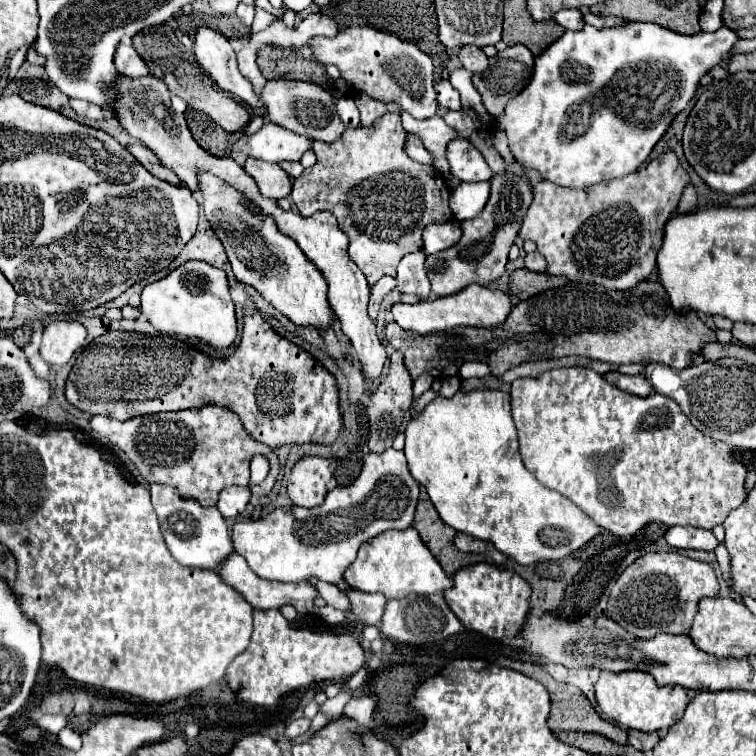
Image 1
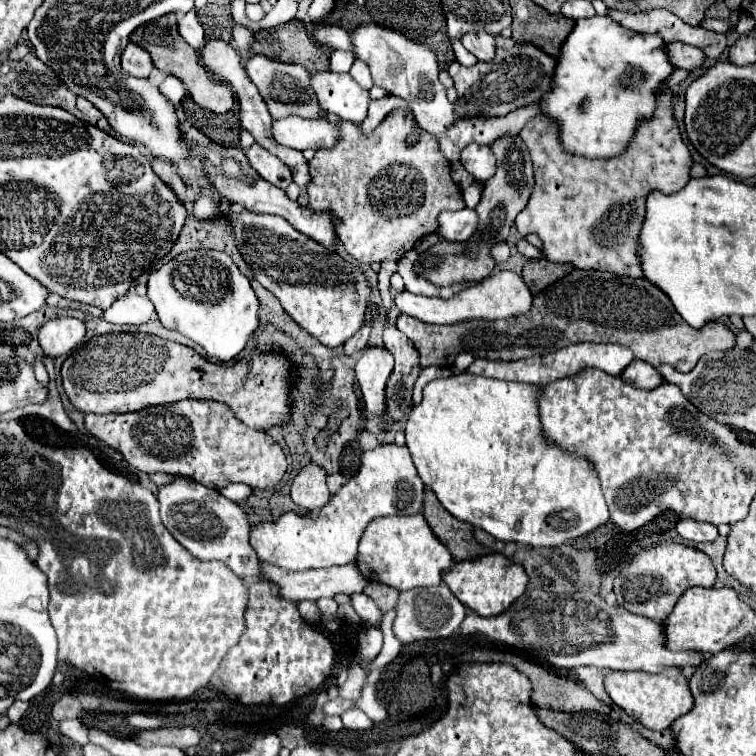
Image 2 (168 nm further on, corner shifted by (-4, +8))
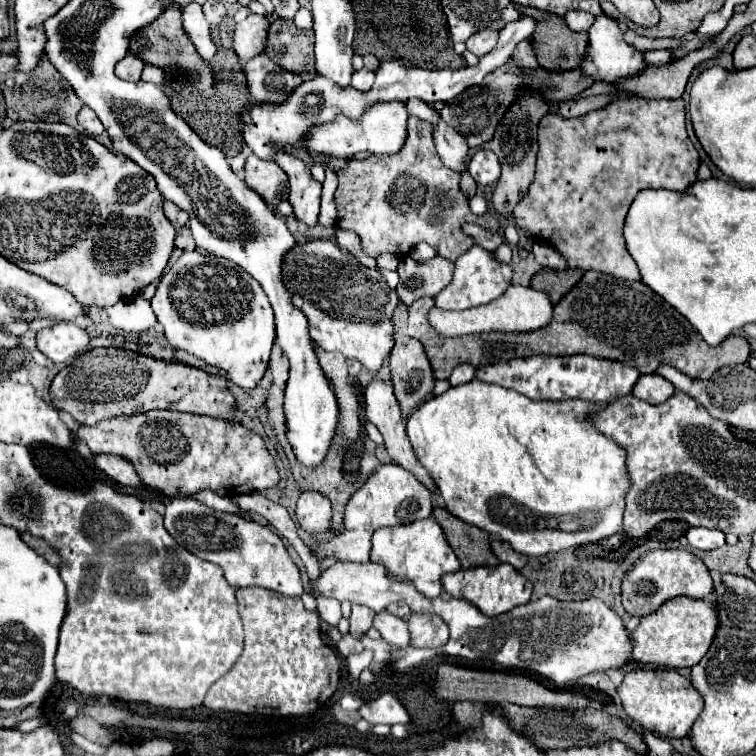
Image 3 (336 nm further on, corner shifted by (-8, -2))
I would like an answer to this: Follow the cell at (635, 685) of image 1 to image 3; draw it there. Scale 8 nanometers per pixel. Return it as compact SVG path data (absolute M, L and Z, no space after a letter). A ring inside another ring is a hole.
M632 670L618 686L618 694L626 714L634 718L644 730L656 732L660 738L684 738L704 708L700 692L696 692L690 680L680 676L676 670Z

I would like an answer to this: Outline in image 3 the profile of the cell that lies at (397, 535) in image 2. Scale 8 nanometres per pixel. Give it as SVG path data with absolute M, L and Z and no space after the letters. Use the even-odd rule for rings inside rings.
M434 518L416 520L412 524L396 526L396 528L380 528L376 536L372 536L372 554L370 558L374 562L380 562L386 566L386 570L392 574L392 578L400 580L412 580L416 588L428 598L434 598L442 592L442 576L448 572L458 572L460 562L450 548L444 530Z

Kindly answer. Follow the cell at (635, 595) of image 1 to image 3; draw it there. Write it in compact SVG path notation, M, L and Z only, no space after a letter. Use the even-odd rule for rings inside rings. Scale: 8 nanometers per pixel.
M652 550L638 558L638 562L622 578L622 604L626 612L636 618L650 614L662 602L674 596L688 596L694 599L706 598L712 592L712 578L704 562L686 550Z

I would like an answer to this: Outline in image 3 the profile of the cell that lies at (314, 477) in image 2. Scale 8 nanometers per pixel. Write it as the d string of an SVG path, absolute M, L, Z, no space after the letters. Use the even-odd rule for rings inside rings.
M304 492L298 498L296 518L300 528L310 534L322 534L330 528L330 500L318 492Z

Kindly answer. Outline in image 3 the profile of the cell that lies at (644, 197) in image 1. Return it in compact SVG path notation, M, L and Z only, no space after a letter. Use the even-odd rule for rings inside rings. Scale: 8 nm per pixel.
M614 100L612 104L608 104L602 110L596 112L588 112L584 116L578 118L564 118L556 112L548 112L538 126L538 164L536 164L536 178L530 184L528 192L524 194L524 198L514 206L514 216L518 226L524 232L530 232L534 238L538 240L548 240L568 262L570 268L580 268L580 270L598 270L604 274L612 274L616 278L622 280L640 280L640 272L636 262L632 260L632 256L626 250L624 238L622 238L622 226L624 226L624 218L626 212L634 200L634 196L644 190L644 188L666 188L666 190L678 190L684 192L692 182L696 182L696 170L698 170L698 152L694 148L694 144L690 142L688 134L686 134L686 110L684 110L684 100L652 100L652 102L644 102L644 100Z

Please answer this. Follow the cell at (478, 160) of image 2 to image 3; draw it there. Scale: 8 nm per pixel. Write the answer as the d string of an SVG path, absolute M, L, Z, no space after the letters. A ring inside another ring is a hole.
M478 150L468 164L468 172L478 184L490 186L500 178L500 162L490 150Z

